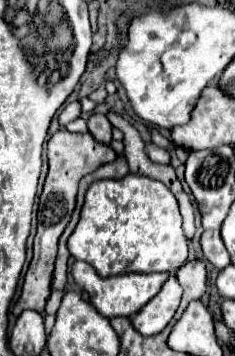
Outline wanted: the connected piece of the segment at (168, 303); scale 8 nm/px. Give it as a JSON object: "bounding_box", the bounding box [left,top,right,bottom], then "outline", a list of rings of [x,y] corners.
{"bounding_box":[130,275,182,335],"outline":[[[172,275],[164,283],[160,293],[154,299],[150,299],[138,313],[134,313],[130,317],[132,327],[140,335],[156,335],[174,317],[174,313],[176,313],[176,309],[180,305],[180,297],[182,297],[182,287],[176,281],[176,277]]]}

